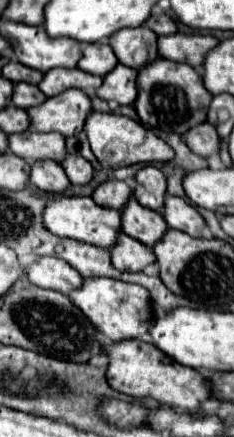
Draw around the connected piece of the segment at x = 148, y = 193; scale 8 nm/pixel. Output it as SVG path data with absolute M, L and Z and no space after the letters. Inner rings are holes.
M145 166L143 170L137 172L135 182L137 186L133 190L133 198L151 210L163 212L163 202L167 194L165 174L155 166Z

